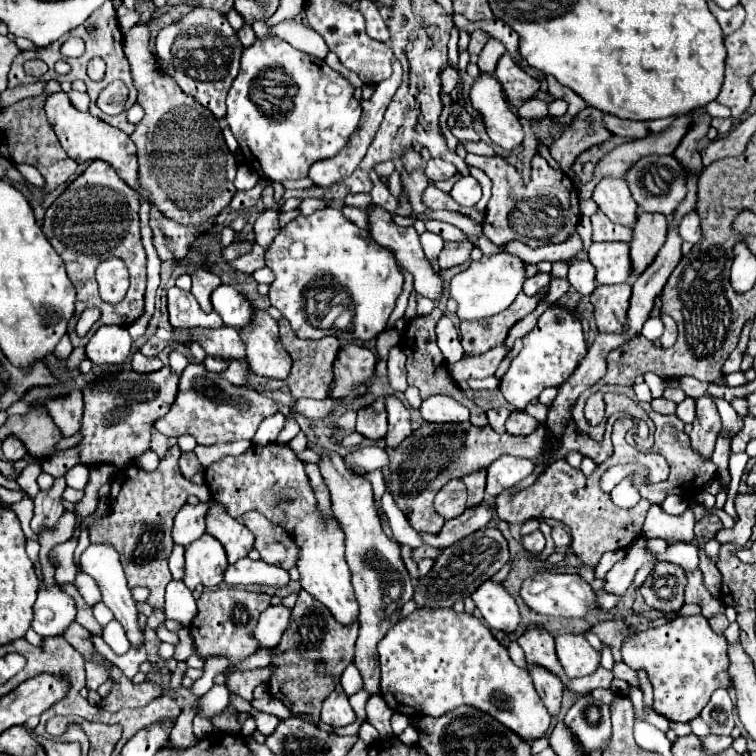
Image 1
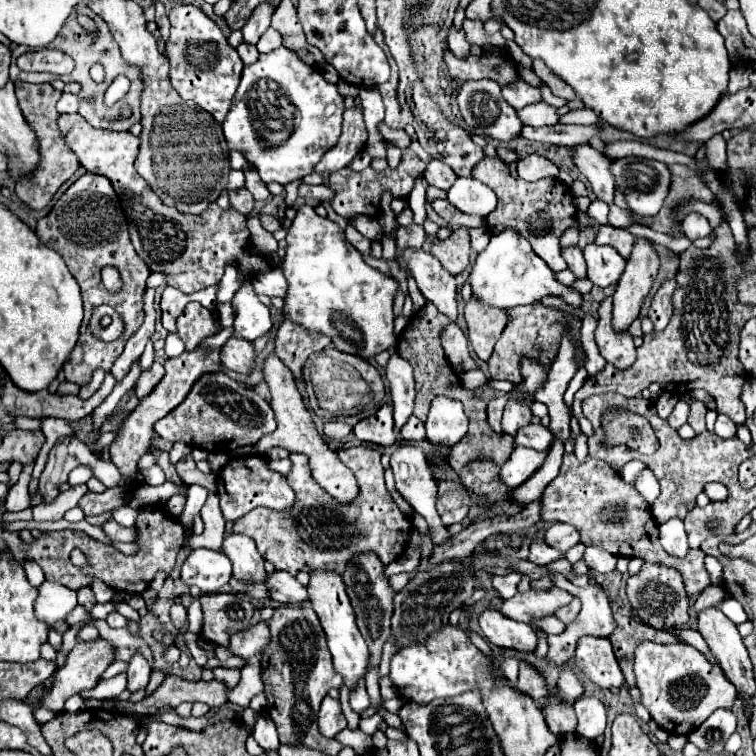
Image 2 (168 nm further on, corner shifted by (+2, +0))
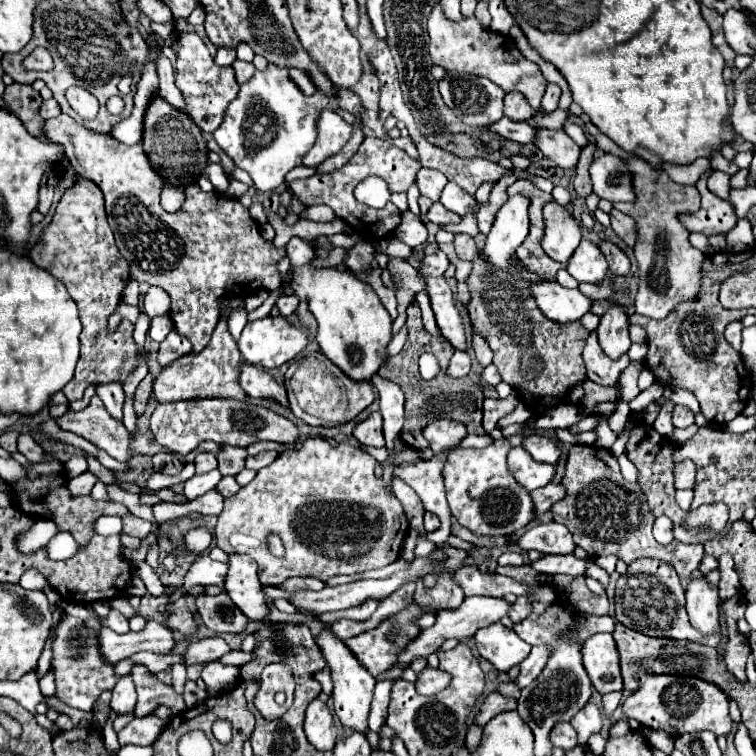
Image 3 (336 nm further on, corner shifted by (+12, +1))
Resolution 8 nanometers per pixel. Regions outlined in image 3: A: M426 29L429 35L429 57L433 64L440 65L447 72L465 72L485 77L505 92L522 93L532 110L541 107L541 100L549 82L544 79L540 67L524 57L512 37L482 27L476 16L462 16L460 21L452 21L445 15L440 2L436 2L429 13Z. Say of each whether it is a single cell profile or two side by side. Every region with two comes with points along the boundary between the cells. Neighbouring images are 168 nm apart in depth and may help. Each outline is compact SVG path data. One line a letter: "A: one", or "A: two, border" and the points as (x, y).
A: one

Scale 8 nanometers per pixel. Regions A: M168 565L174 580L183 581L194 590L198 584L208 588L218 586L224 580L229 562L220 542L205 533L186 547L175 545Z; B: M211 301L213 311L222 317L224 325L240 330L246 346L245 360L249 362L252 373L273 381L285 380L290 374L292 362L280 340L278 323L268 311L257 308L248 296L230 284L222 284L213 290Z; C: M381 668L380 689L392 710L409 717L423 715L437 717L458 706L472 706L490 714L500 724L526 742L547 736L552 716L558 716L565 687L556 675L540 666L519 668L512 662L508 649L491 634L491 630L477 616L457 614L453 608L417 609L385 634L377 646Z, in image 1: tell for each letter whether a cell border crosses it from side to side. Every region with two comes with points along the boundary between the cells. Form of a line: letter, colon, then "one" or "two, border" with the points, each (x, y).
A: two, border (185, 547), (184, 564), (183, 580)
B: two, border (258, 308), (251, 322), (241, 330)
C: two, border (527, 669), (540, 701), (551, 716)

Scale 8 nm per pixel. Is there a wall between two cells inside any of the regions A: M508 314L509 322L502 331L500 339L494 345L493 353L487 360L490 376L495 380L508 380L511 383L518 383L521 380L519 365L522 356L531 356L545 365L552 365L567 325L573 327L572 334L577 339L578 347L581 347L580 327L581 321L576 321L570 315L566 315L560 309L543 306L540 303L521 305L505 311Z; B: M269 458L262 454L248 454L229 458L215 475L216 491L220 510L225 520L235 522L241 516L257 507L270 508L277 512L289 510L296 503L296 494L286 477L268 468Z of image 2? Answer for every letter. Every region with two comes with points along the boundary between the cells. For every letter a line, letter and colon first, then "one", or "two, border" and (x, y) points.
A: one
B: one

